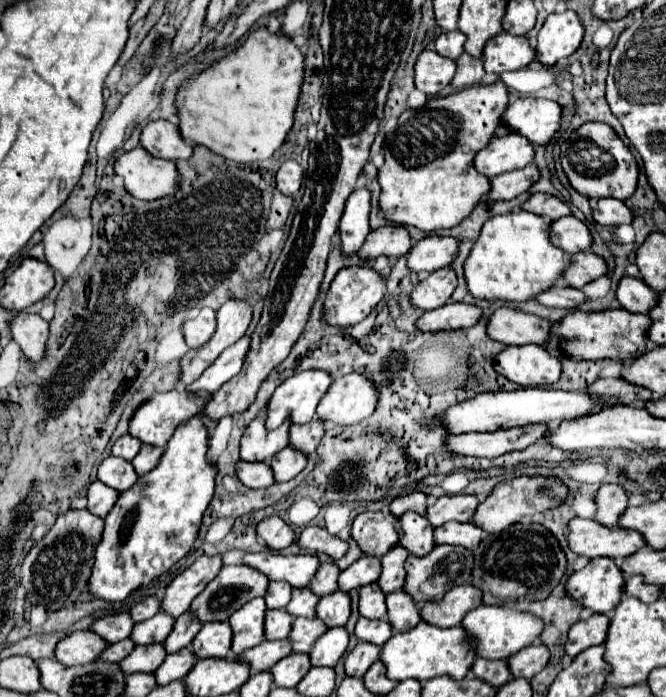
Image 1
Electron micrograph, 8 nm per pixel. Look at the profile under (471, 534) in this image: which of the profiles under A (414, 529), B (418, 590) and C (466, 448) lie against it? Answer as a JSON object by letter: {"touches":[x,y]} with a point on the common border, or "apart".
{"A":{"touches":[434,536]},"B":{"touches":[455,545]},"C":"apart"}

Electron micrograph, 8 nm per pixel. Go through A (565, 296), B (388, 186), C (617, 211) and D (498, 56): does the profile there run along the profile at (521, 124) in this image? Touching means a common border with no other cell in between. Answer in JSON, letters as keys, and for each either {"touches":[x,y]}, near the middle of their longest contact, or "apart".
{"A":"apart","B":{"touches":[503,111]},"C":"apart","D":"apart"}

